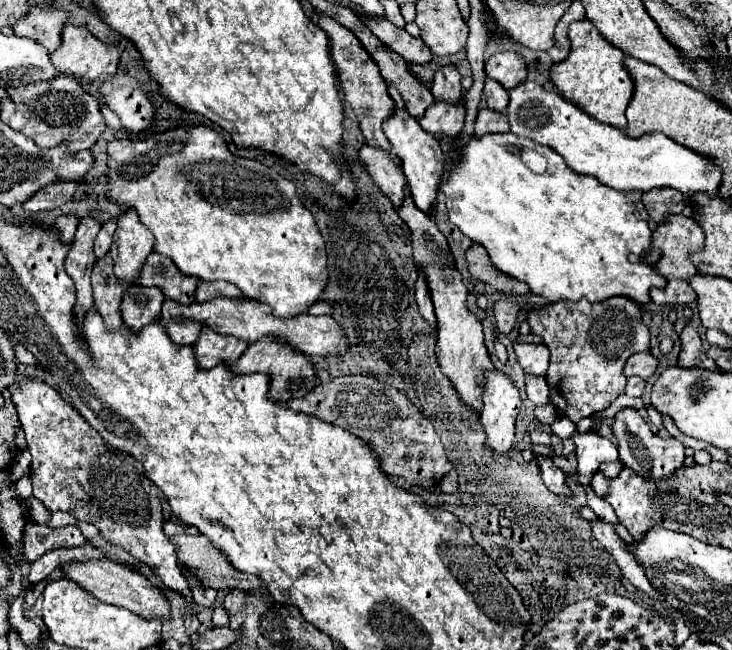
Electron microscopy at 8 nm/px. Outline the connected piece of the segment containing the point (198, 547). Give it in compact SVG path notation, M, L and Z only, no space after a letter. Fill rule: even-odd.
M178 534L172 538L172 544L180 548L178 552L178 564L180 568L186 564L190 566L192 574L208 588L214 590L230 590L238 588L244 592L250 592L258 588L262 582L260 578L252 574L238 572L234 566L228 566L228 558L204 534L188 536L188 534Z

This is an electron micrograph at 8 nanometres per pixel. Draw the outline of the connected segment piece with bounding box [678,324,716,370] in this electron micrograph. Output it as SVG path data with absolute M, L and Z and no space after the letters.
M686 324L686 328L680 334L680 342L682 342L682 350L678 356L678 366L680 368L708 368L714 370L714 362L712 358L706 356L706 350L702 348L702 338L696 326Z

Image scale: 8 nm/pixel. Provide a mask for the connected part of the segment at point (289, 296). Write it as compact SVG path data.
M184 126L144 140L114 140L108 144L108 166L110 188L106 196L136 208L142 224L156 238L156 252L172 258L182 274L206 282L232 282L246 298L268 304L276 318L304 314L320 300L328 284L324 238L314 216L296 196L294 184L258 160L232 154L224 138L212 128Z

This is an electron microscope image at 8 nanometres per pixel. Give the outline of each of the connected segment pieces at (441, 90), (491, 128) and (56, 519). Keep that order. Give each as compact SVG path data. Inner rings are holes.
M454 64L448 66L440 66L434 74L434 82L432 82L432 94L438 100L444 102L458 102L462 96L462 86L460 86L460 72Z
M490 108L478 110L476 124L474 124L476 136L490 134L490 132L508 132L508 130L510 130L510 124L508 124L508 116L504 112L496 112Z
M54 512L52 513L51 520L49 522L49 526L52 528L59 528L67 525L76 525L79 529L78 522L84 522L76 520L73 516L70 516L67 512Z

